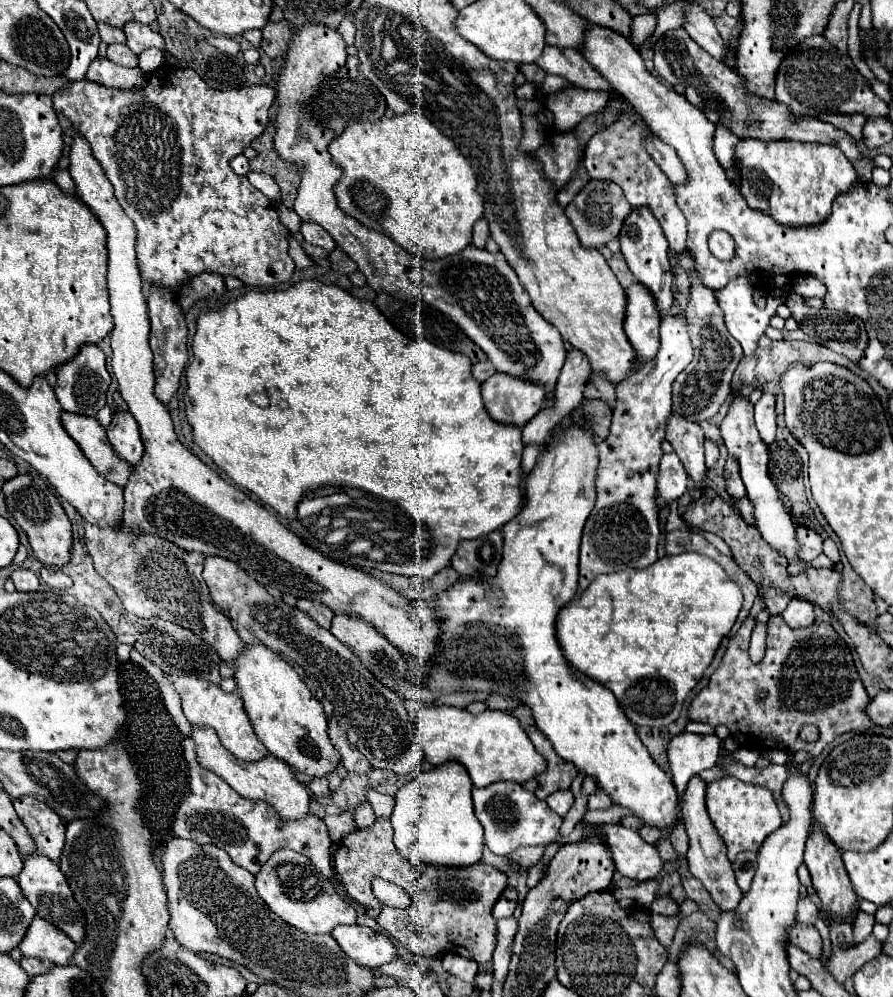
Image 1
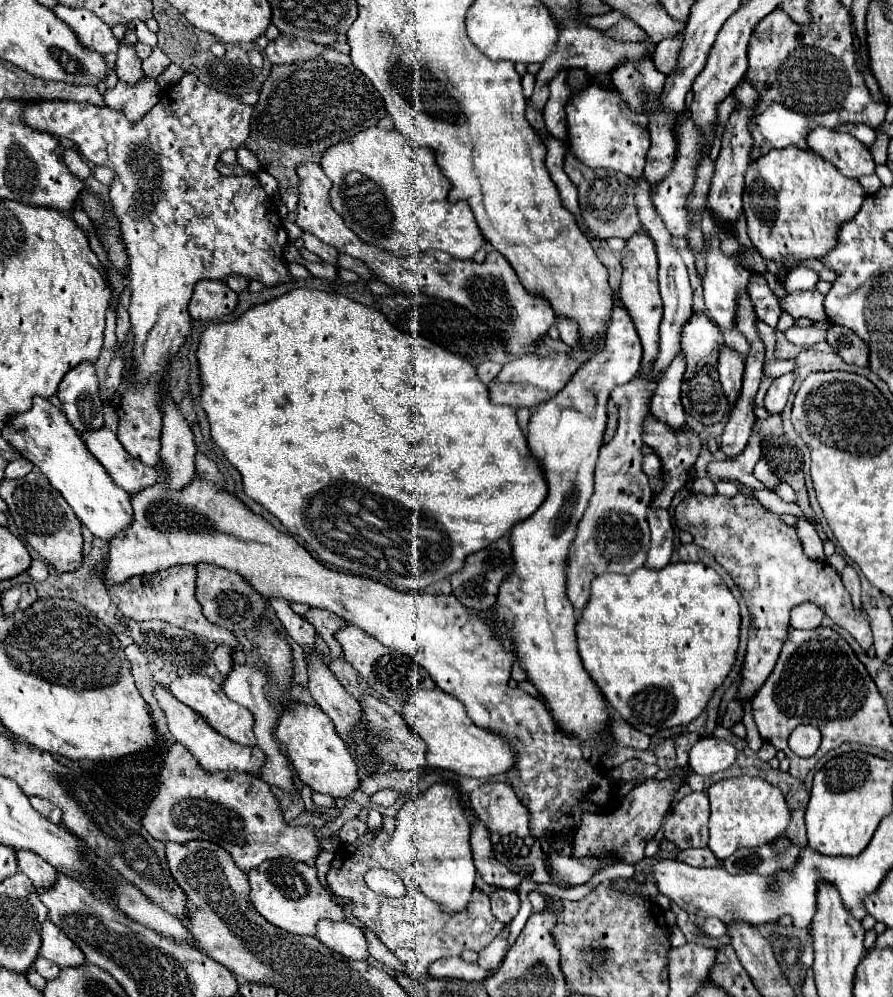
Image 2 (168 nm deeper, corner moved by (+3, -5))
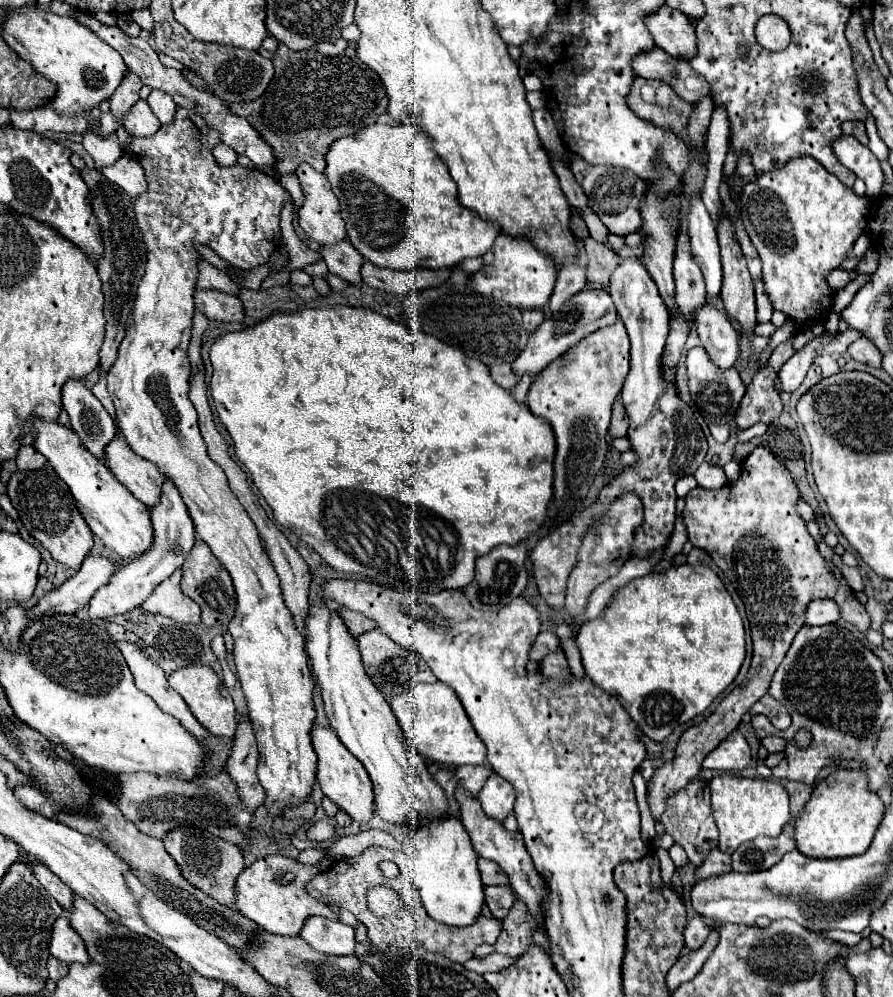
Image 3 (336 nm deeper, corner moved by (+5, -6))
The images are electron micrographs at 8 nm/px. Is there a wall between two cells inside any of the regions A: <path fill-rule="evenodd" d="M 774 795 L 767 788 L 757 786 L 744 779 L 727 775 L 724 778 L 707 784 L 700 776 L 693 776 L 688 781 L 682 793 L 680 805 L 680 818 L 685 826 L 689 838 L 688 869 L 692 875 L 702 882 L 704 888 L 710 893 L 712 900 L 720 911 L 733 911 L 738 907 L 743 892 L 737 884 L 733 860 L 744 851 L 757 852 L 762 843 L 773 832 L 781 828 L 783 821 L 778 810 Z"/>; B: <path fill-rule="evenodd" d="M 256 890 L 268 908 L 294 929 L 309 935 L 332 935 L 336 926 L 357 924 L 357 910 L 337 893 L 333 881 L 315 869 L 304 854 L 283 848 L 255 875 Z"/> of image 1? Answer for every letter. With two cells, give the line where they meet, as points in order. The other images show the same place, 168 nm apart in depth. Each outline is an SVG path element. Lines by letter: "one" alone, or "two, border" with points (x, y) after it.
A: two, border (707, 784), (704, 791), (704, 805), (709, 819), (723, 839), (726, 855), (732, 861)
B: one

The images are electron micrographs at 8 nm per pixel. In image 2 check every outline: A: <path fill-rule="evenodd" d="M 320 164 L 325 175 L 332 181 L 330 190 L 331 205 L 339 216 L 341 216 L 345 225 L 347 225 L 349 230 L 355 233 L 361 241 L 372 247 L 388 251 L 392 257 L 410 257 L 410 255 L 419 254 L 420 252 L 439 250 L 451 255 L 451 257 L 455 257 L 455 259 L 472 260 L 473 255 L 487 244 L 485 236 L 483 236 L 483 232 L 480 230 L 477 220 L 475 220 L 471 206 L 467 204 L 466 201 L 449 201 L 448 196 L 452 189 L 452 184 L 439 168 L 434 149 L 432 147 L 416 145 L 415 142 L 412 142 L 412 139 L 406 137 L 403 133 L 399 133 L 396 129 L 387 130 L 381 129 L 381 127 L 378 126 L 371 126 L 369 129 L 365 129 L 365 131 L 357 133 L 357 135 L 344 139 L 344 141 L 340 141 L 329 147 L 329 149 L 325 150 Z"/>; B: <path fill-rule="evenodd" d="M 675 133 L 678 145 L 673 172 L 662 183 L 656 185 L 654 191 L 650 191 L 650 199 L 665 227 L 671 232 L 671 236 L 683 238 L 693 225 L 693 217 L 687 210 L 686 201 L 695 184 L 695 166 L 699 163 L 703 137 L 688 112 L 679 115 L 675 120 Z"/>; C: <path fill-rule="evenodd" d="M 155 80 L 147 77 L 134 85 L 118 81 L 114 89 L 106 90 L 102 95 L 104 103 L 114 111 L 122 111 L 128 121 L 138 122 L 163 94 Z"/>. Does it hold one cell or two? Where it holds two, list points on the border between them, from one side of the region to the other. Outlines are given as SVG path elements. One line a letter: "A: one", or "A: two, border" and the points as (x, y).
A: one
B: one
C: one

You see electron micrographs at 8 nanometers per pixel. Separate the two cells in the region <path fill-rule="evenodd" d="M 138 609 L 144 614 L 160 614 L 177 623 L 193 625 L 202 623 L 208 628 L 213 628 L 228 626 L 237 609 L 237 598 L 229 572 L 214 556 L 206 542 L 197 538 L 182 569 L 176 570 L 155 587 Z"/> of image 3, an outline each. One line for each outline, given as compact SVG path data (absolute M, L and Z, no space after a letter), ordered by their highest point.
M196 539L189 557L185 559L182 566L181 591L190 600L195 601L200 609L201 623L208 628L214 626L225 626L231 622L235 609L237 609L237 598L233 580L227 569L221 565L203 540Z
M182 569L173 572L169 578L153 589L153 592L139 605L144 614L160 614L182 624L200 624L200 609L181 591Z

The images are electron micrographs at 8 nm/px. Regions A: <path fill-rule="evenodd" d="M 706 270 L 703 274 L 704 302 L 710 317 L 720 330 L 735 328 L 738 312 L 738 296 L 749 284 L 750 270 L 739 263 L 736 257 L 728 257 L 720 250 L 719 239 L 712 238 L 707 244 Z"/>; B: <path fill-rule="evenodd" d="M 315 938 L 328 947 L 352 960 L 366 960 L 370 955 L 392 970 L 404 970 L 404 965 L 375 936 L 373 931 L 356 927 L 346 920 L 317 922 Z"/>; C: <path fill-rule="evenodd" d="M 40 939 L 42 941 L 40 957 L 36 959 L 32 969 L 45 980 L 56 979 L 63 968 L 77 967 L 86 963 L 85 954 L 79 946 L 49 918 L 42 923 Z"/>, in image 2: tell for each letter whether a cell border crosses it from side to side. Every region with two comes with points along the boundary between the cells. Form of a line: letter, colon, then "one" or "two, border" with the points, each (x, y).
A: one
B: two, border (362, 928), (362, 933), (366, 938), (367, 951), (370, 954)
C: two, border (40, 957), (43, 956), (51, 960), (60, 969)

